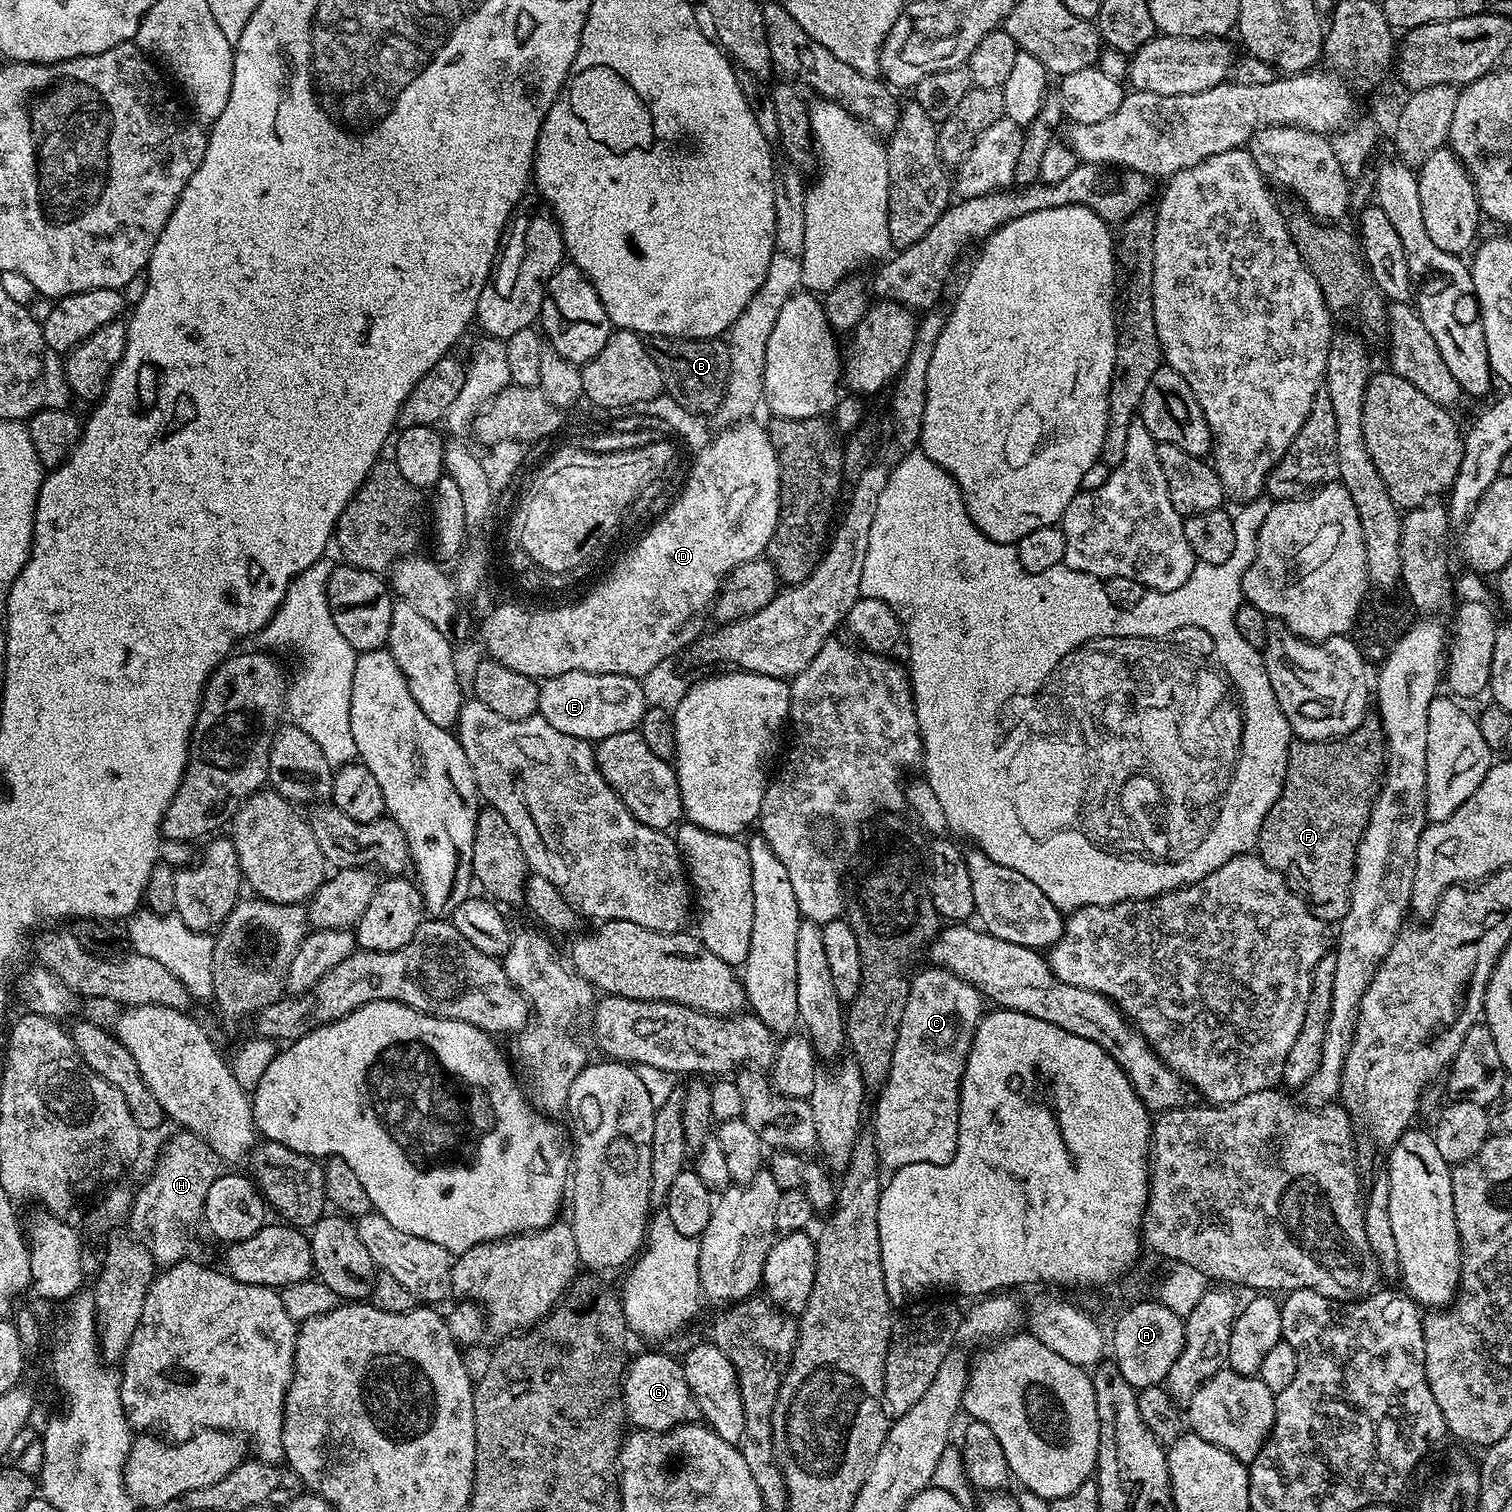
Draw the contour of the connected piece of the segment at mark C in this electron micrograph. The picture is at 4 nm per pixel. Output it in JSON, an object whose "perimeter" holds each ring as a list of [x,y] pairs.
{"perimeter":[[[928,966],[925,972],[911,977],[906,1010],[902,1010],[902,1022],[892,1051],[890,1074],[884,1087],[879,1089],[880,1101],[876,1104],[874,1135],[880,1163],[885,1169],[895,1170],[911,1164],[949,1164],[954,1158],[958,1146],[960,1083],[964,1077],[964,1064],[985,1012],[986,1001],[980,991],[945,968]]]}

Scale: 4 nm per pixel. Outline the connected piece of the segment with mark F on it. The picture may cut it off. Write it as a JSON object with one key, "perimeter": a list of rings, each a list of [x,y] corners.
{"perimeter":[[[1376,718],[1366,719],[1345,736],[1324,741],[1296,738],[1288,748],[1284,785],[1262,822],[1255,851],[1275,872],[1300,875],[1299,891],[1322,921],[1339,922],[1350,910],[1356,847],[1383,778],[1384,732]]]}

